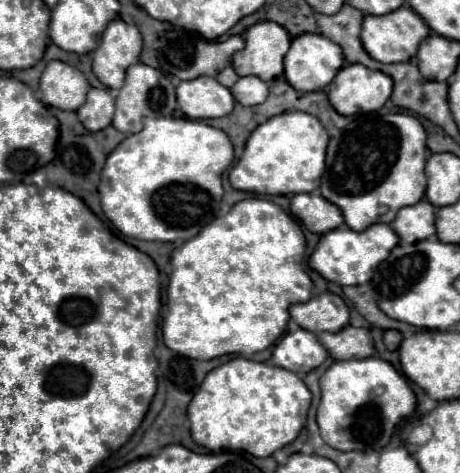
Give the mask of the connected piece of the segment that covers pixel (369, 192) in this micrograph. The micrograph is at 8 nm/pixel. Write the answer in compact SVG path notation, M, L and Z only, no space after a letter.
M405 113L357 115L327 147L327 167L321 177L321 195L337 205L353 231L381 221L391 223L405 205L415 205L425 195L425 129Z

